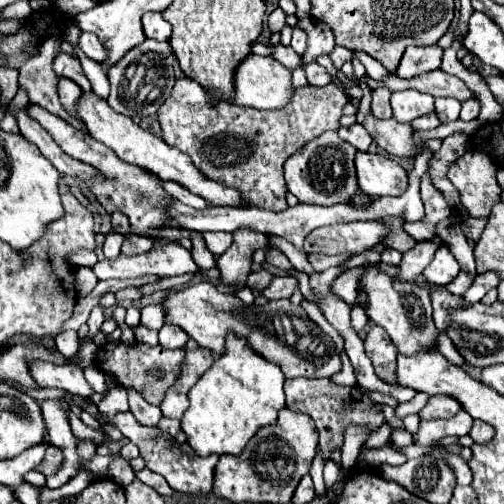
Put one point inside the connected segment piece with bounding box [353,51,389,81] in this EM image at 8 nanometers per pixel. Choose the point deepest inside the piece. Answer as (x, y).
(375, 70)

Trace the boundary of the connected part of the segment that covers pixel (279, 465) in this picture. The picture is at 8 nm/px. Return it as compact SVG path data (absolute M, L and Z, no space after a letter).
M283 407L275 425L261 427L245 445L241 455L221 455L215 467L213 493L231 501L271 501L271 503L289 503L297 483L305 473L309 473L311 461L317 447L317 427L313 419L305 413L291 411Z

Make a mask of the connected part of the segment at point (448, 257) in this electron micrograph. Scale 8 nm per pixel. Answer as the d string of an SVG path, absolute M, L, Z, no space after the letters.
M439 247L431 265L425 267L423 275L427 277L429 283L437 283L437 285L447 285L451 283L459 273L459 263L457 259L449 253L447 247Z

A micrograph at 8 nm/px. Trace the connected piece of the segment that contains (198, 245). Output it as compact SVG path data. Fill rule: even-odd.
M191 231L191 243L193 243L193 251L191 251L193 261L195 261L199 267L203 267L203 269L215 267L215 257L213 257L213 253L207 249L207 245L205 245L205 241L203 241L203 233Z

